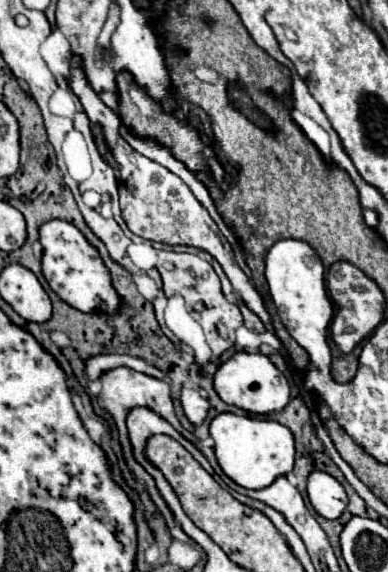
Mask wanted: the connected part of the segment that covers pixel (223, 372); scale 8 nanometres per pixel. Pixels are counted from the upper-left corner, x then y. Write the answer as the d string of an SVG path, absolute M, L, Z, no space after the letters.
M234 353L226 363L222 363L214 375L214 389L220 399L228 405L236 405L248 413L272 413L282 411L290 399L290 387L286 377L274 367L266 355L254 353Z

